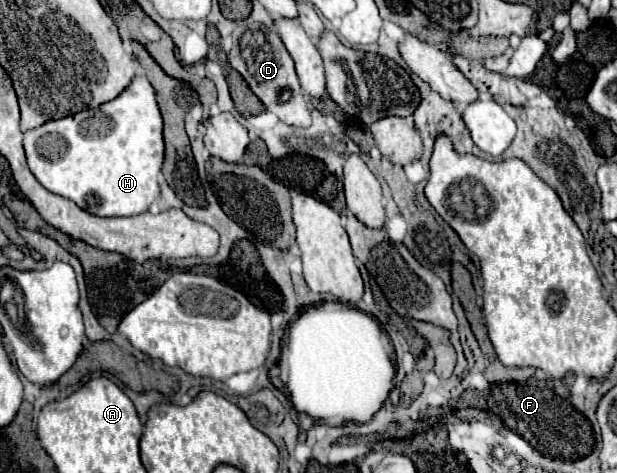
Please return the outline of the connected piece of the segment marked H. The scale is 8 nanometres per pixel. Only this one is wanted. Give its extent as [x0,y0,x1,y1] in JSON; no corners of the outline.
[24,76,164,218]

